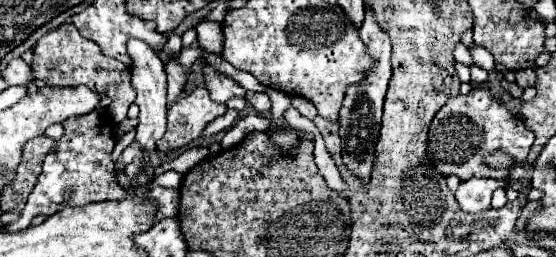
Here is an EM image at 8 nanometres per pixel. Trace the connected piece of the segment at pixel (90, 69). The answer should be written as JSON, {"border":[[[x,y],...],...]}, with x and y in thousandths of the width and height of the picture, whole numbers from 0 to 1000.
{"border":[[[112,93],[108,109],[86,125],[65,171],[58,272],[61,272],[61,304],[83,335],[129,342],[151,327],[162,350],[173,350],[176,366],[191,366],[201,389],[198,428],[209,475],[219,475],[227,459],[230,412],[245,381],[245,350],[237,350],[237,319],[234,319],[234,265],[205,226],[187,218],[180,187],[169,163],[155,156],[129,93]]]}

